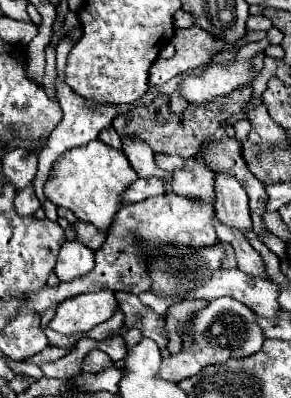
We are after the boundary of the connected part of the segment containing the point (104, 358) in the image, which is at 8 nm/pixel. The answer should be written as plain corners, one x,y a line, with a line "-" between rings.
91,350
85,358
83,358
83,370
85,372
99,372
99,370
105,370
105,368
109,368
110,366
115,366
117,368
123,368
125,361
122,359
116,363
111,362
111,358
105,354
105,352
101,352
101,350

